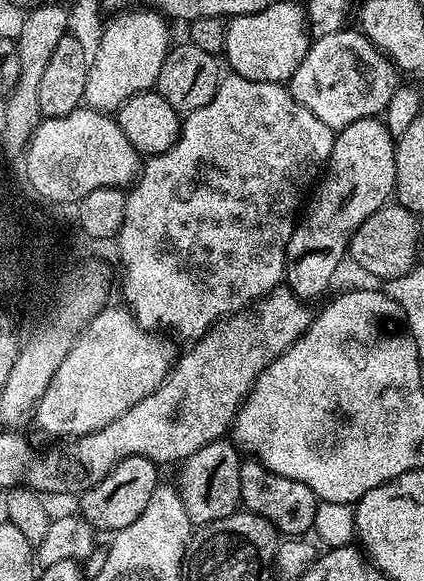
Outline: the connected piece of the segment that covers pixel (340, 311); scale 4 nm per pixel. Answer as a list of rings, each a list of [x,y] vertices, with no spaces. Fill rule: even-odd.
[[[351,290],[348,294],[333,299],[320,314],[318,311],[314,315],[311,327],[255,378],[251,389],[236,411],[233,425],[229,430],[234,445],[244,455],[247,453],[247,456],[254,456],[264,469],[272,470],[277,476],[285,476],[305,484],[316,498],[325,502],[354,504],[365,496],[365,492],[386,482],[395,481],[395,470],[399,470],[399,430],[387,430],[387,402],[391,402],[391,398],[387,398],[387,386],[391,386],[387,378],[399,378],[399,374],[395,374],[395,370],[399,370],[399,338],[405,337],[408,331],[402,328],[396,333],[391,333],[391,330],[397,329],[395,326],[387,326],[387,305],[391,301],[390,293],[384,291],[382,294],[379,290]]]

